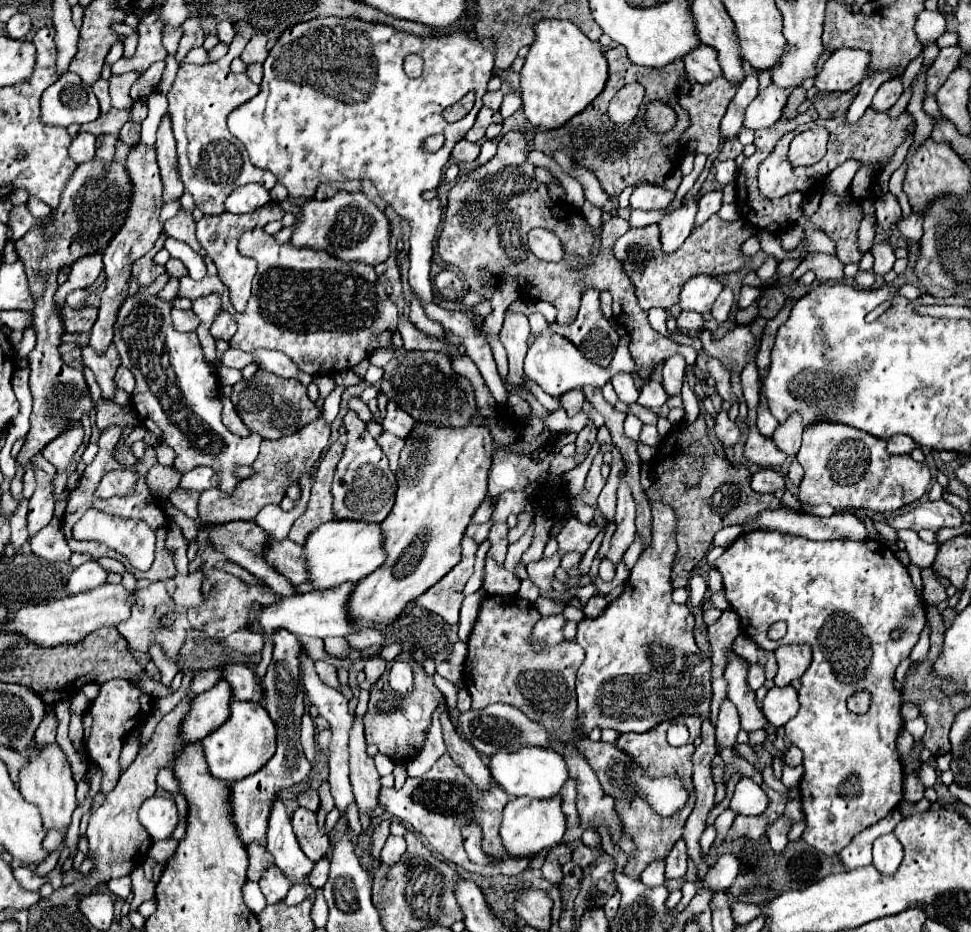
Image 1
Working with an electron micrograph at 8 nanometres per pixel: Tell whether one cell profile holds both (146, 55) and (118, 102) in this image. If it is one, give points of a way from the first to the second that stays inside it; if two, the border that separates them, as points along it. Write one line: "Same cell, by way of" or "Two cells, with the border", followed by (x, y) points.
Two cells, with the border (113, 75), (123, 75), (124, 73), (130, 71), (140, 72), (140, 75)

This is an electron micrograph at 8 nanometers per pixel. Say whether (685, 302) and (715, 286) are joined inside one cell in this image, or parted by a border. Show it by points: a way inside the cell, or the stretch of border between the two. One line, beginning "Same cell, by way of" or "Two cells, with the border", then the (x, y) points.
Same cell, by way of (700, 301)

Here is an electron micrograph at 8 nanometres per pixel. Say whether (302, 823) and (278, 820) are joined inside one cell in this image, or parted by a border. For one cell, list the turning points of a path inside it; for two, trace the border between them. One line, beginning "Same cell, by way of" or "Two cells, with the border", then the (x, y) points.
Two cells, with the border (290, 817), (295, 836), (301, 845), (301, 850), (314, 863)

